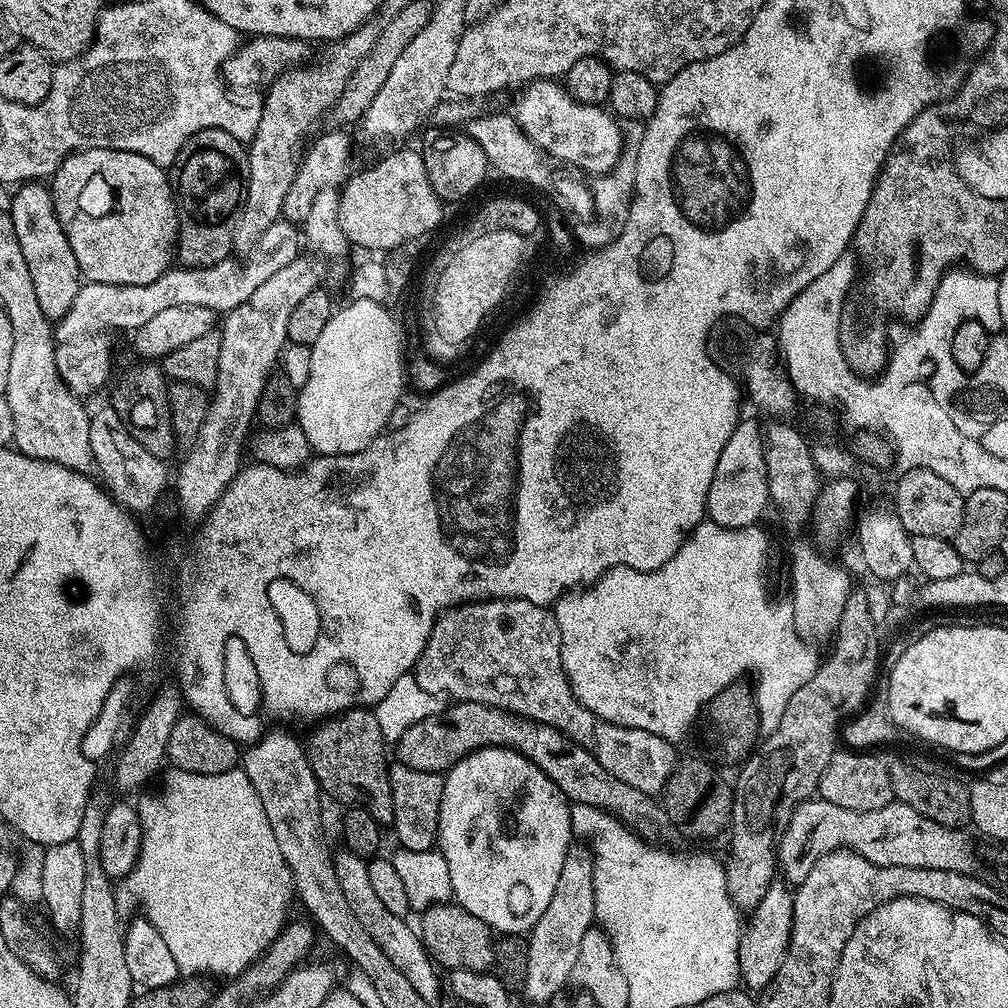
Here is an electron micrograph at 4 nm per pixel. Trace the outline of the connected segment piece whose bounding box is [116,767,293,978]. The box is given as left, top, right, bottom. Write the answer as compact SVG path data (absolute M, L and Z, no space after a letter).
M169 767L167 771L163 773L163 776L164 785L161 786L160 793L158 793L157 796L150 797L149 800L144 800L141 804L138 804L140 825L142 826L142 850L138 854L138 862L134 866L134 870L130 870L130 874L124 877L123 880L119 881L116 889L116 907L123 910L125 913L134 911L136 907L140 907L141 910L144 911L141 912L143 919L148 920L150 926L154 926L154 930L158 930L158 934L162 934L162 938L166 941L166 946L169 948L170 954L174 957L174 962L178 962L178 970L185 977L200 978L207 974L209 977L216 978L216 970L208 971L208 966L218 964L218 962L216 962L216 946L226 946L226 934L224 934L224 932L230 932L230 908L232 908L232 904L240 904L240 902L246 902L246 900L254 900L254 896L256 896L256 894L264 894L264 890L266 890L266 894L274 894L276 898L278 898L278 896L282 898L284 888L293 888L292 875L286 866L286 858L282 858L282 850L278 850L278 842L274 839L274 830L270 830L270 822L266 818L266 810L262 810L262 798L258 798L258 790L254 790L250 778L246 778L246 774L243 770L239 767L234 767L230 770L226 770L226 774L190 774L186 770L178 770L177 768Z

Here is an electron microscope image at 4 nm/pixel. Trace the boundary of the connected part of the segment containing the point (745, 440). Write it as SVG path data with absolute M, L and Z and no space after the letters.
M741 419L734 433L726 442L721 457L718 458L714 480L710 482L705 513L719 529L735 532L738 529L757 525L768 499L768 471L766 470L765 452L767 450L763 427L754 420Z

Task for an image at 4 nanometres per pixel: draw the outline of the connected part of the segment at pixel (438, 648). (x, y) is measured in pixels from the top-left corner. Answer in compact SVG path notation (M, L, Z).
M474 600L467 604L450 608L447 612L442 612L436 617L434 626L430 630L430 638L426 642L426 646L416 663L414 675L418 686L422 686L422 690L426 690L435 696L441 698L453 696L451 699L456 702L469 700L470 702L478 702L479 704L489 704L492 708L500 708L504 712L514 712L518 716L523 716L525 720L533 720L539 724L556 728L574 742L578 742L578 746L590 750L594 754L594 758L598 758L598 762L602 762L603 768L610 770L610 774L614 774L614 778L618 778L618 782L626 782L626 786L634 786L634 790L642 790L642 794L646 794L647 796L659 797L663 793L666 782L672 777L672 772L678 763L678 755L676 756L677 745L671 740L664 740L662 737L650 734L646 730L622 728L617 724L611 724L602 718L598 718L590 710L586 710L586 706L582 706L582 702L578 702L578 698L568 681L568 675L564 673L561 646L562 638L558 630L556 613L551 607L535 604L534 602L526 602L525 600Z

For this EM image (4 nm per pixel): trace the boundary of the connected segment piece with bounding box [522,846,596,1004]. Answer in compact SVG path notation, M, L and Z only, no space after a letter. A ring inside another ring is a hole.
M569 847L566 862L562 862L562 874L558 874L558 886L550 898L550 906L542 913L542 918L527 933L528 961L526 962L526 982L522 989L536 1004L552 1000L564 987L569 987L574 962L578 962L578 950L582 938L594 926L596 903L594 902L594 866L592 849Z

